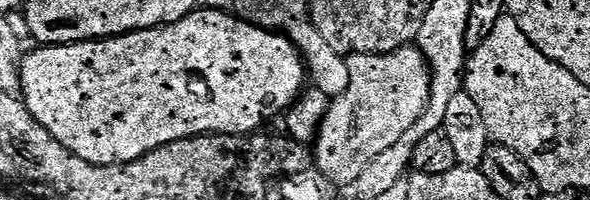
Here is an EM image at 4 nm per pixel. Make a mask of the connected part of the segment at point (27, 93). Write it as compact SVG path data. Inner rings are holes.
M181 18L175 19L171 23L165 23L161 27L140 29L135 32L129 32L123 36L113 36L110 39L84 40L78 43L61 43L53 46L35 47L35 52L28 51L20 65L20 96L24 101L30 115L34 117L41 128L46 129L61 144L67 153L74 155L76 158L83 159L85 163L92 164L124 164L138 160L141 156L156 150L165 144L176 142L178 139L186 139L189 136L209 136L211 133L222 133L224 135L250 134L252 118L250 112L244 110L232 110L228 108L230 104L218 98L212 98L212 92L202 92L202 88L196 86L196 80L192 84L192 56L186 54L186 44L184 44L184 30L186 24Z

